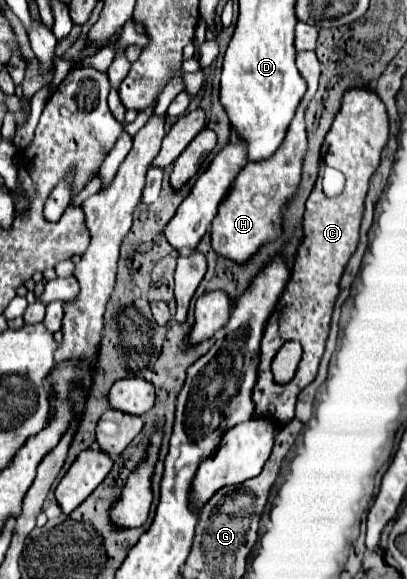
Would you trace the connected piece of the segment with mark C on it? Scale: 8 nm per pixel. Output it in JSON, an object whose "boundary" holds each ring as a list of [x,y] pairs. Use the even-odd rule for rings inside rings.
{"boundary":[[[367,85],[363,87],[351,87],[343,95],[343,103],[339,113],[333,119],[333,125],[323,141],[321,147],[321,167],[335,167],[341,173],[345,173],[347,183],[345,191],[339,197],[325,197],[321,187],[321,177],[317,179],[305,209],[303,219],[303,231],[305,239],[299,247],[299,253],[295,257],[291,279],[287,283],[285,293],[281,295],[261,341],[261,363],[259,363],[259,379],[257,379],[257,391],[253,391],[253,401],[257,403],[255,417],[261,413],[269,413],[271,419],[277,419],[277,425],[283,427],[293,419],[295,413],[295,401],[303,387],[307,387],[315,375],[319,361],[325,351],[325,341],[329,335],[329,323],[333,305],[339,293],[339,279],[345,271],[345,265],[359,243],[359,223],[363,217],[363,201],[367,193],[369,179],[373,171],[379,165],[379,157],[383,147],[389,139],[389,115],[379,95]],[[287,341],[299,341],[303,347],[303,359],[299,361],[299,367],[295,371],[295,377],[279,385],[273,381],[271,375],[271,363],[277,351]]]}

